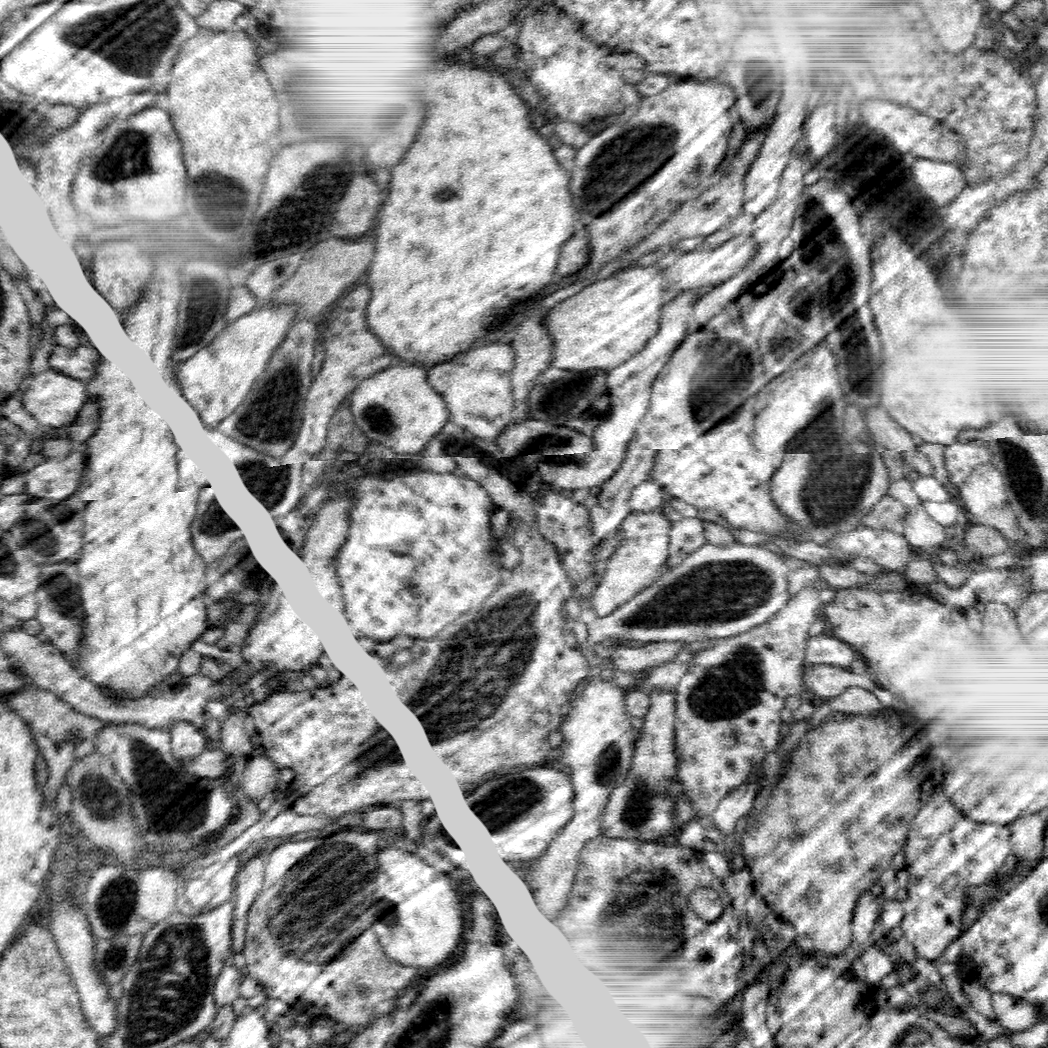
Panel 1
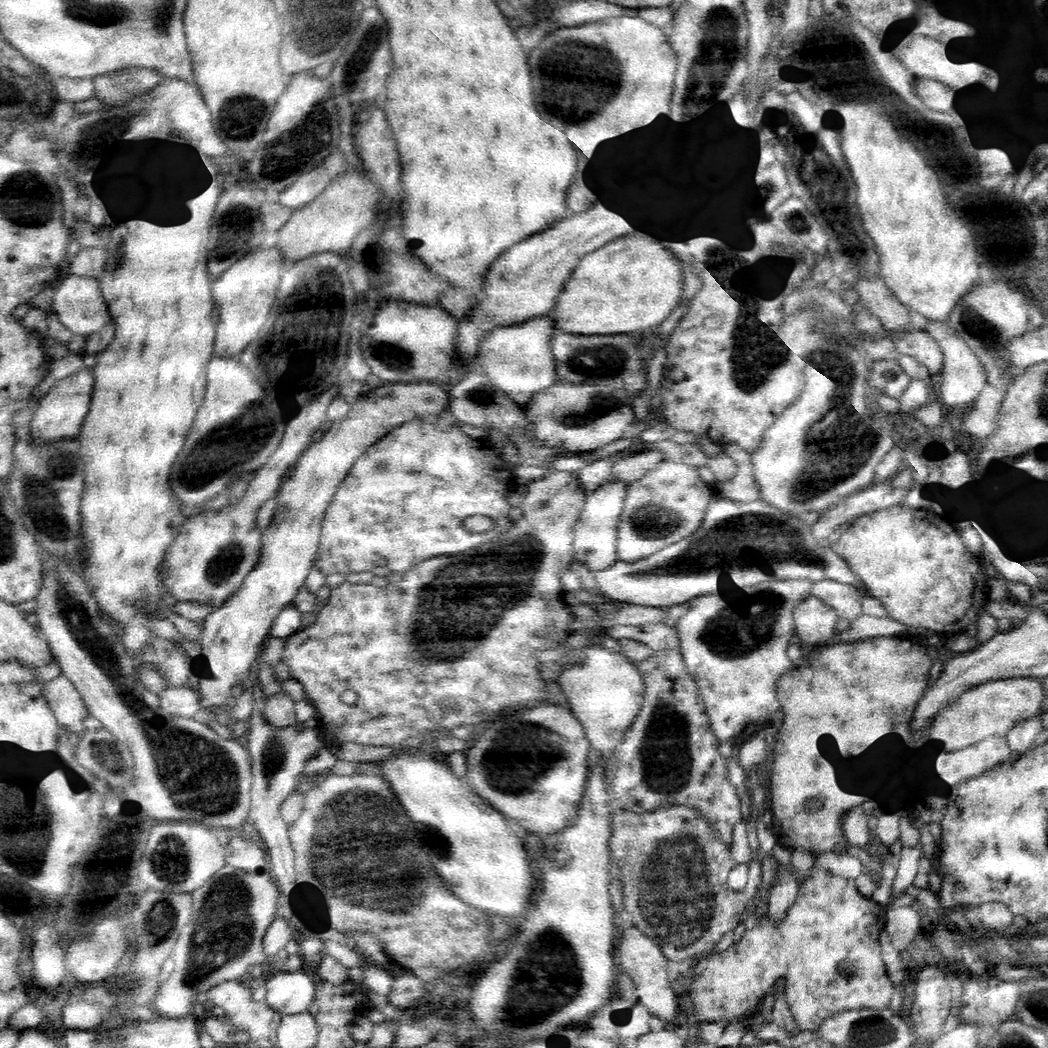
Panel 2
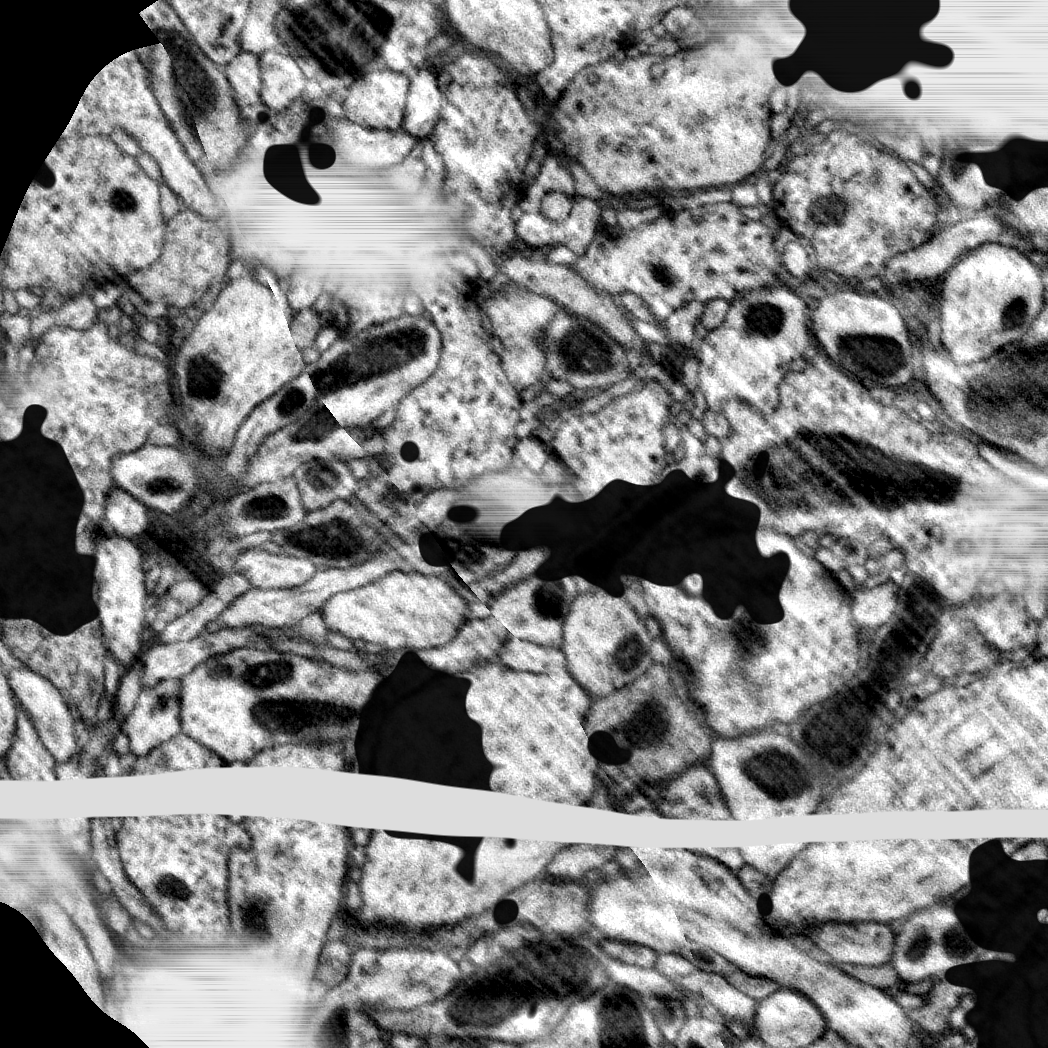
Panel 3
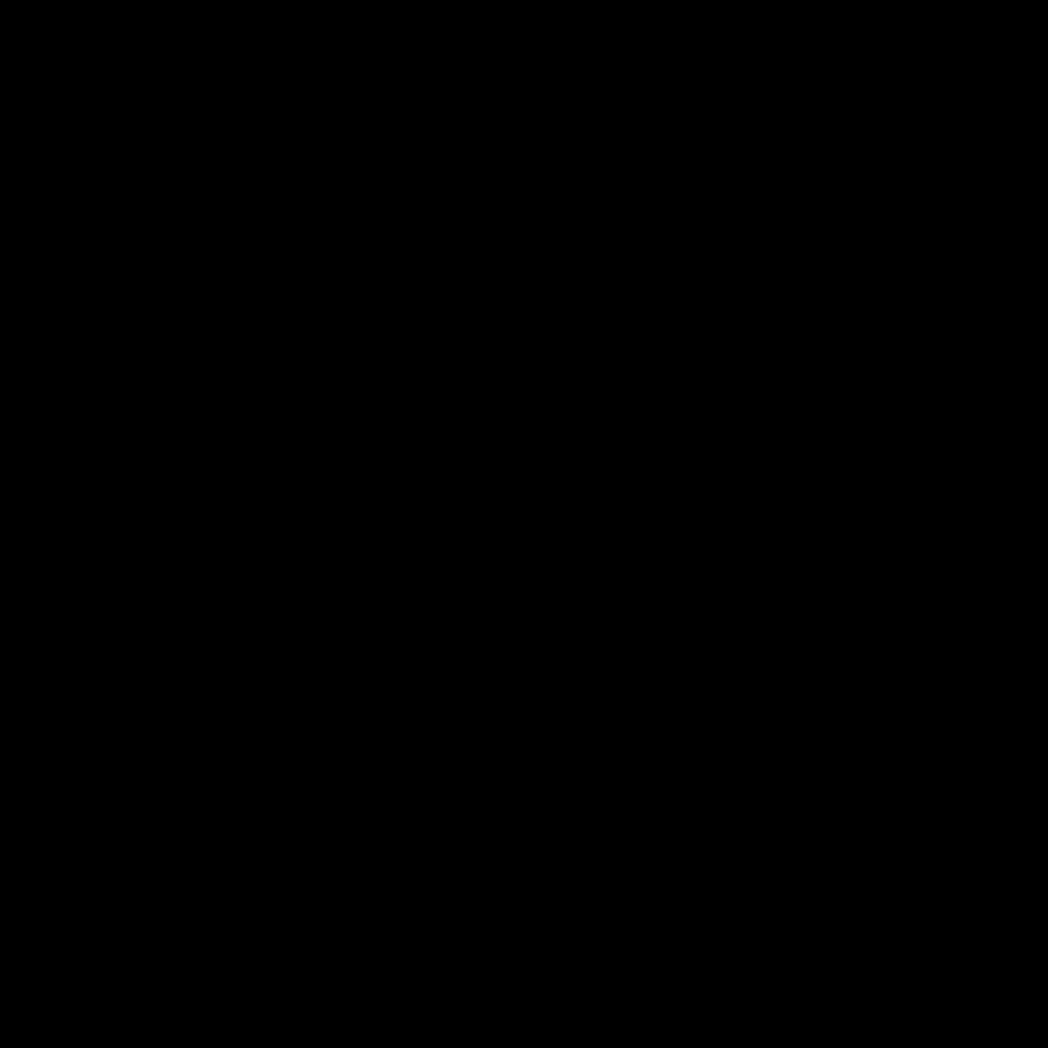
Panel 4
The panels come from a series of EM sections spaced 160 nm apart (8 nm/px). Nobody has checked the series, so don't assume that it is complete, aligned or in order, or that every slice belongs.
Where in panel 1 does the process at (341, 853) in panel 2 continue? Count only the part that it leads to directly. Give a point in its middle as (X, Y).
(305, 930)

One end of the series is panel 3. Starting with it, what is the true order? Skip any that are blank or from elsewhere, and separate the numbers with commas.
3, 1, 2

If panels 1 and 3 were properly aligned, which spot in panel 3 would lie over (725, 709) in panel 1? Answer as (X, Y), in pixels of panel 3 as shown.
(660, 271)

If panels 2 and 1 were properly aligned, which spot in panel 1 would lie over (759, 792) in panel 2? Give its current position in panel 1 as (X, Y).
(740, 846)

